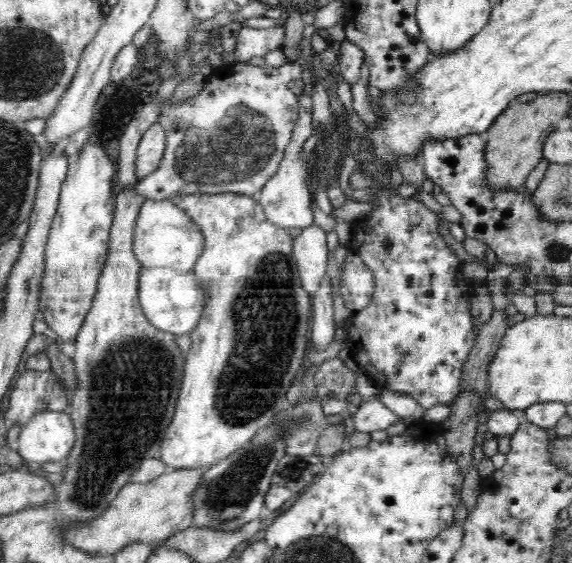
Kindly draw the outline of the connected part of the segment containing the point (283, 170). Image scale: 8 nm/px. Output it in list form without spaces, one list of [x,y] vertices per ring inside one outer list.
[[[303,92],[299,97],[299,121],[294,127],[293,136],[288,144],[282,163],[276,170],[275,175],[259,192],[260,199],[258,202],[262,206],[268,221],[286,230],[290,227],[305,228],[313,225],[310,201],[314,198],[311,194],[311,189],[309,189],[307,178],[305,177],[304,160],[300,160],[300,149],[302,149],[302,143],[304,143],[304,141],[312,135],[312,131],[314,131],[314,127],[311,123],[312,111],[314,111],[312,98],[308,97],[306,93]]]

